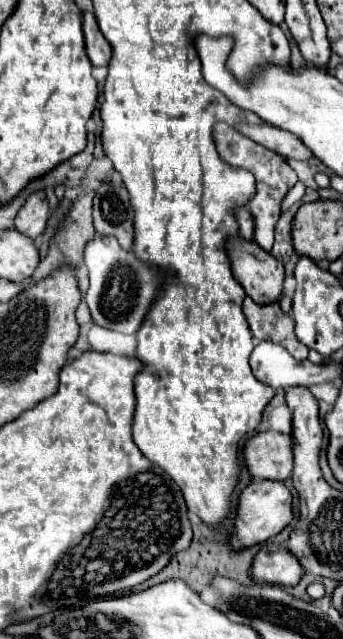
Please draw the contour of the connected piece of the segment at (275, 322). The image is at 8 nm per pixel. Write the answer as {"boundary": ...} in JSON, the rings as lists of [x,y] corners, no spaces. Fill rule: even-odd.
{"boundary":[[[246,297],[244,315],[246,315],[250,331],[256,339],[266,339],[266,341],[278,343],[278,345],[286,347],[288,353],[296,359],[308,357],[308,347],[302,347],[302,343],[298,343],[298,337],[294,335],[294,319],[290,315],[282,313],[278,303],[258,305],[250,297]]]}

